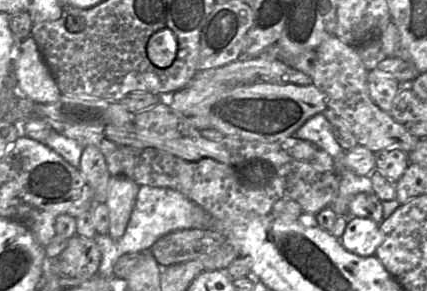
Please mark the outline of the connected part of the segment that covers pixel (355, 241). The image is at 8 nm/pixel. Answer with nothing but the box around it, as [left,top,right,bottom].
[339,217,383,257]

